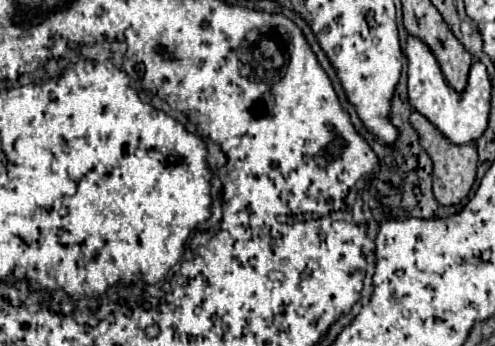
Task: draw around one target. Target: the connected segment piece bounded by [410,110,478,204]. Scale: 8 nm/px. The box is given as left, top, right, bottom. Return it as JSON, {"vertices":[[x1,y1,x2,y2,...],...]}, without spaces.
{"vertices":[[412,110,410,114,410,124,416,128,416,132,420,134,420,144,424,146,424,150,430,154,432,162,434,162,434,174,432,174,432,184,434,184,434,196,440,204,458,204,462,202,476,178,476,164,478,164,478,154,476,154,476,144,468,142,468,144,452,144,432,122,428,122,420,112]]}

